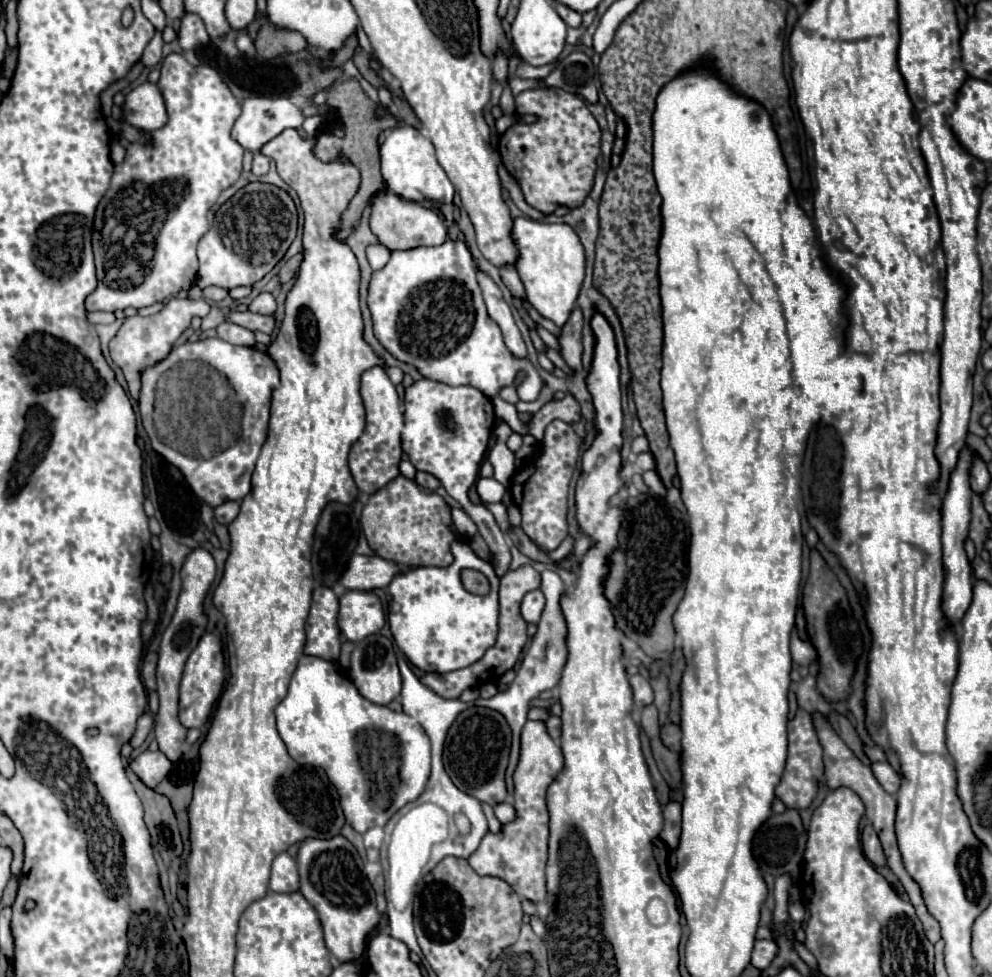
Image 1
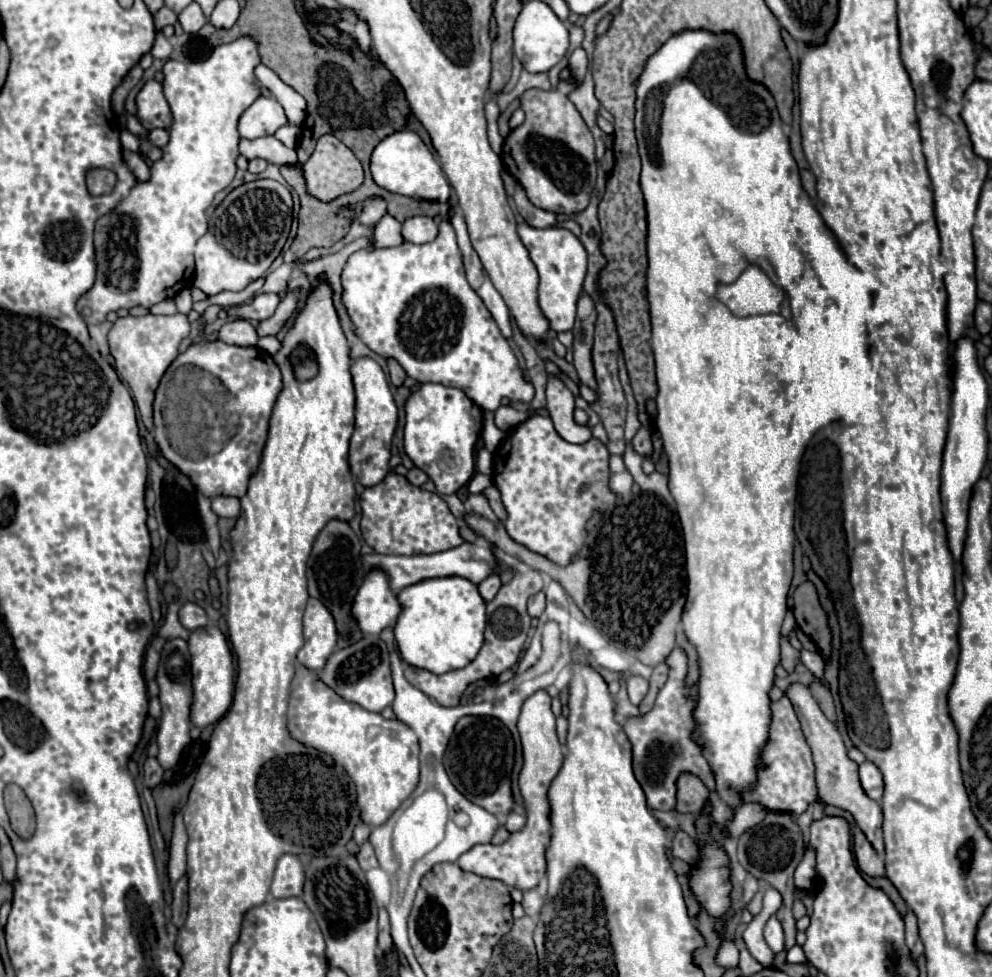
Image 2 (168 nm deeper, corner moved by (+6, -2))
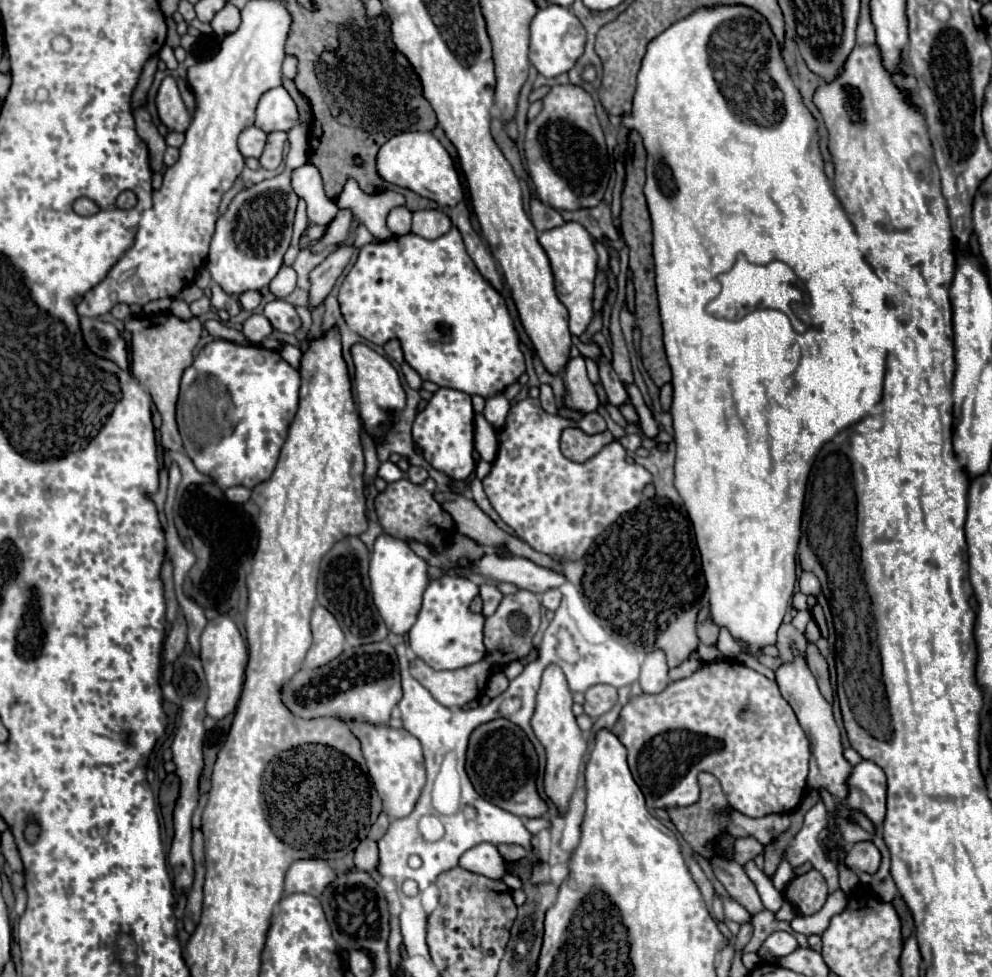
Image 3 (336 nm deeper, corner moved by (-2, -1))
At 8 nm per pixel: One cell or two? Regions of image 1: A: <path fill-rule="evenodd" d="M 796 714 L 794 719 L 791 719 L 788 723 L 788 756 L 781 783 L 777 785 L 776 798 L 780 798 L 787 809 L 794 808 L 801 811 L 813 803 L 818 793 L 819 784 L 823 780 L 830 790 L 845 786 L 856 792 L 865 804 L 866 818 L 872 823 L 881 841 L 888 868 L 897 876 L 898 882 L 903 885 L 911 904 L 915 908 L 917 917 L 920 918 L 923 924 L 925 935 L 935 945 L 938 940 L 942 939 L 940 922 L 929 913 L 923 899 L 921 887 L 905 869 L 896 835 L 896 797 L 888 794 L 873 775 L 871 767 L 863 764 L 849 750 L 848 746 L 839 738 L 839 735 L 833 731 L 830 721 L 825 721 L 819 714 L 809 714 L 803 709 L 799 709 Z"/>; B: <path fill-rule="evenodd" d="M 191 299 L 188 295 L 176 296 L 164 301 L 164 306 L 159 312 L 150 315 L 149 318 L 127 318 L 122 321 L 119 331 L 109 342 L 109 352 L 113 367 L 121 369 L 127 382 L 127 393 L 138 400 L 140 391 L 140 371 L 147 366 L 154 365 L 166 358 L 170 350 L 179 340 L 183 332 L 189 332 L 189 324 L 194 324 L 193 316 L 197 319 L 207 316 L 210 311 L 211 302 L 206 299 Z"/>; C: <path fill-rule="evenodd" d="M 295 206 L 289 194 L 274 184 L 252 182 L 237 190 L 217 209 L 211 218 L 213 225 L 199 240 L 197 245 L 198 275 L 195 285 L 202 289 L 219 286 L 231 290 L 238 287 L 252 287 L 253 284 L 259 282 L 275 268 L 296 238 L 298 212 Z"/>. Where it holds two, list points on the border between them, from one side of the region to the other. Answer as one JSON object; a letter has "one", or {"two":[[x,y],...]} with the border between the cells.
{"A":{"two":[[812,715],[818,741],[822,747],[824,779]]},"B":"one","C":"one"}

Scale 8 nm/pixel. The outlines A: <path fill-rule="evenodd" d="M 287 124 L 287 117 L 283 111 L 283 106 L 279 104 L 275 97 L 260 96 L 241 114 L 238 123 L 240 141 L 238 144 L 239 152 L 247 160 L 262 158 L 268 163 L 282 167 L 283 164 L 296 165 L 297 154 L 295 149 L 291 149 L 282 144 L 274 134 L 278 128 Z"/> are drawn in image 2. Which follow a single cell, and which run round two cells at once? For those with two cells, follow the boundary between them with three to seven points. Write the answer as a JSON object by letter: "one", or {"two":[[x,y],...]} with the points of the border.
{"A":{"two":[[273,135],[263,135],[254,138],[243,137],[240,139]]}}

